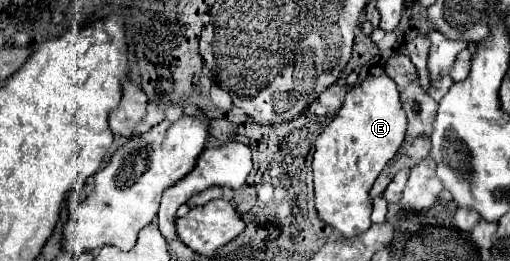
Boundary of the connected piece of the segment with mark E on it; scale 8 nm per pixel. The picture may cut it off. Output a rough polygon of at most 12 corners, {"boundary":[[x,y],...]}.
{"boundary":[[369,75],[315,141],[315,207],[345,237],[371,227],[369,191],[407,117]]}

